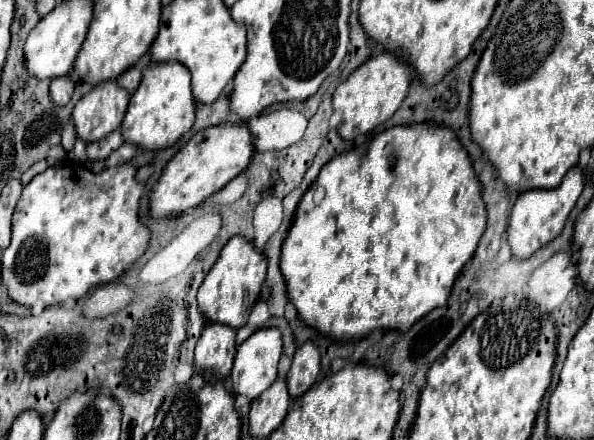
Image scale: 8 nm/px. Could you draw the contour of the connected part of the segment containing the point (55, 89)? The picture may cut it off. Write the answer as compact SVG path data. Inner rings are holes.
M57 77L51 81L51 95L57 105L67 105L71 101L75 83L69 77Z

